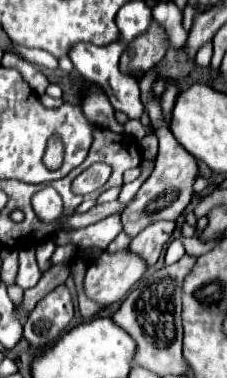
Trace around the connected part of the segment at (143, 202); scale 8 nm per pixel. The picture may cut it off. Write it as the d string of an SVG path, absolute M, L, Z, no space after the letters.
M154 68L146 72L146 76L140 82L140 90L142 90L142 100L144 106L150 112L150 120L156 126L156 136L160 140L160 152L156 156L156 166L154 172L150 174L150 178L142 184L142 188L138 190L138 194L128 202L126 210L122 212L122 224L124 224L124 232L130 234L132 238L142 232L142 228L146 228L148 224L152 224L154 220L174 220L178 218L184 208L190 204L192 196L194 196L194 180L198 178L198 162L194 156L190 156L182 146L178 146L178 142L174 140L172 132L168 130L166 124L162 124L162 116L158 116L160 112L160 102L156 96L152 96L152 82L154 82Z

